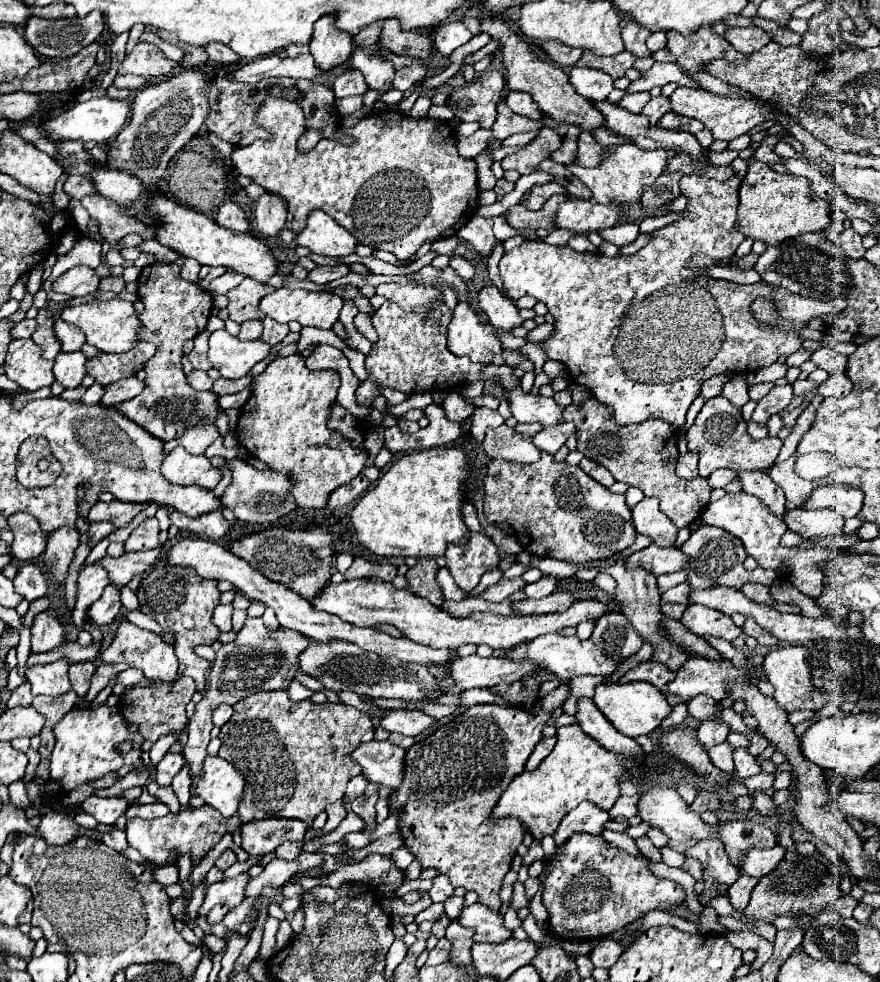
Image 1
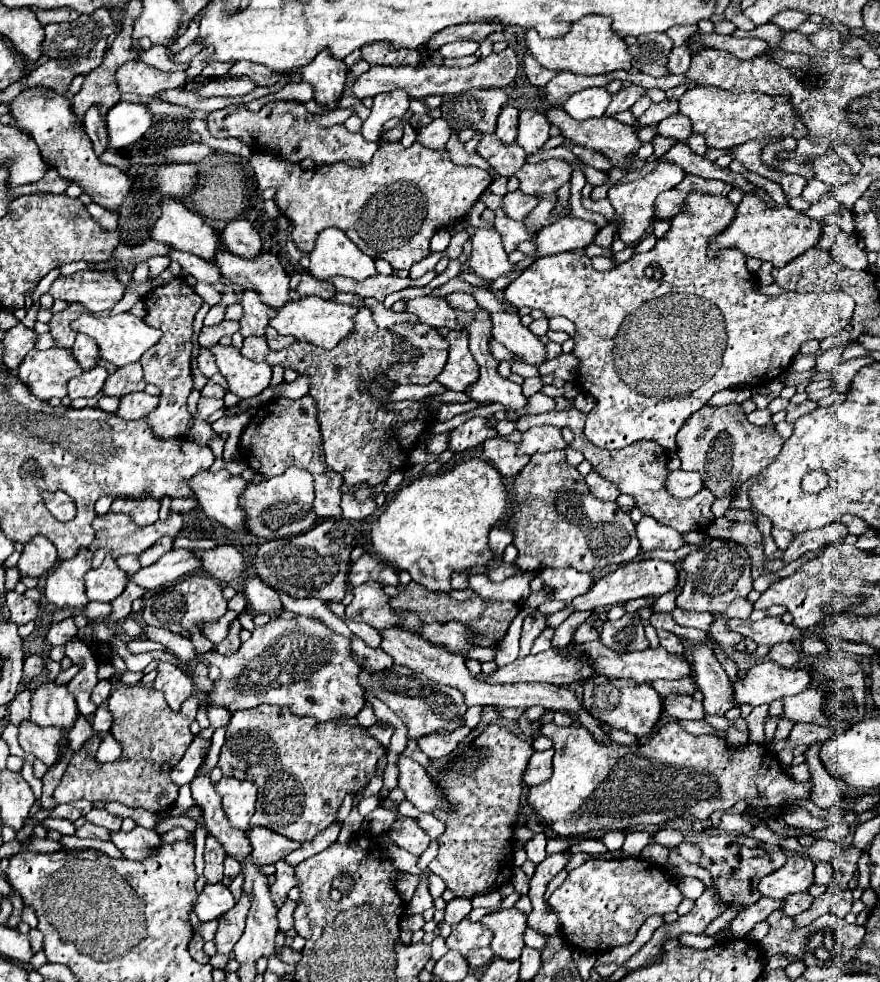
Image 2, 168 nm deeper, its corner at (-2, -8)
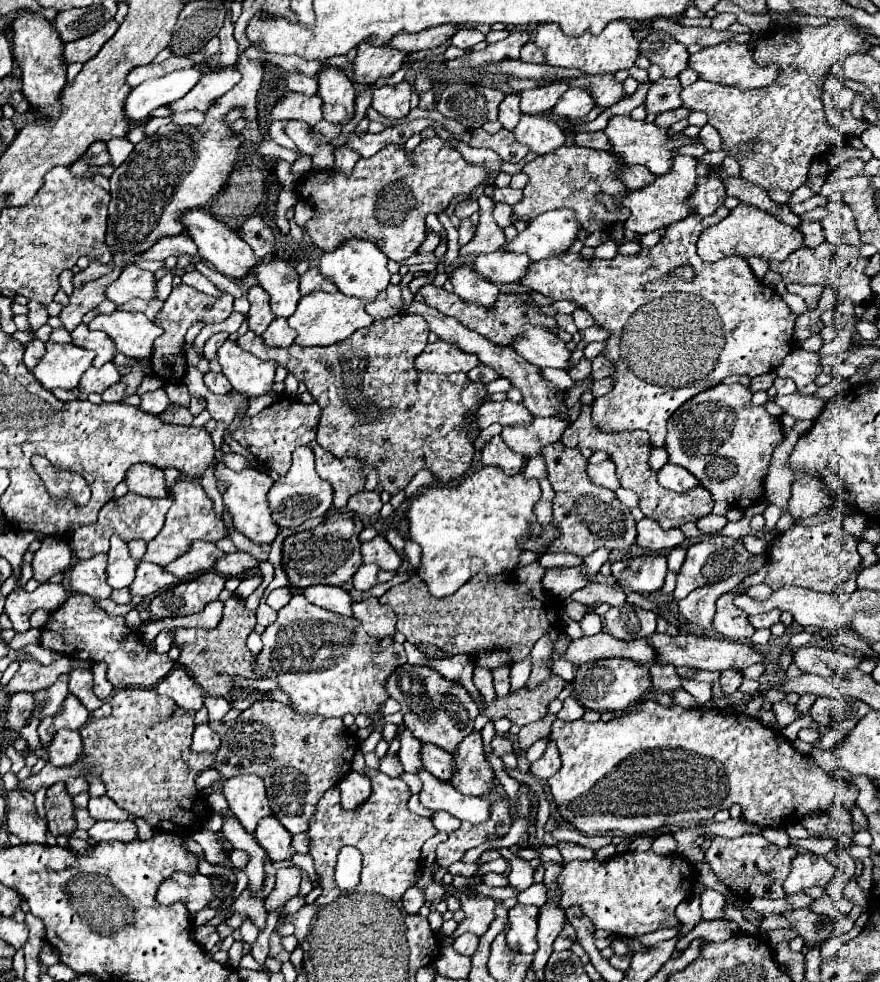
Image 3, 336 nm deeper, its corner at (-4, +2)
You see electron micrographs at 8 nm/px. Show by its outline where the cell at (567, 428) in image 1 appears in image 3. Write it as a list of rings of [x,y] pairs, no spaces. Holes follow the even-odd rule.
[[[553,416],[533,418],[529,426],[505,426],[501,432],[501,438],[513,452],[531,460],[541,452],[543,446],[557,442],[563,436],[565,428],[567,424]]]

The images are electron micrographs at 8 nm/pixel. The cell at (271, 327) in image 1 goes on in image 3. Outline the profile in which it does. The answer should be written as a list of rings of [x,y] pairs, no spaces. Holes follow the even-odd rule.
[[[275,318],[269,328],[261,334],[261,338],[267,346],[289,346],[295,340],[295,330],[287,326],[285,318]]]

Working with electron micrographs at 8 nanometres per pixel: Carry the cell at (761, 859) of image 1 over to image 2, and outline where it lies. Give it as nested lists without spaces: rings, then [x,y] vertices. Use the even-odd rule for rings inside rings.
[[[789,856],[787,864],[773,872],[773,876],[765,876],[761,880],[761,894],[775,898],[775,900],[785,900],[791,894],[807,892],[815,884],[813,876],[815,864],[807,856]]]

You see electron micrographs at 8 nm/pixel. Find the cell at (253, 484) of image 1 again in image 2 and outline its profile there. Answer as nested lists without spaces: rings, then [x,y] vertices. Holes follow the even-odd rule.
[[[287,468],[281,476],[269,478],[261,484],[251,484],[241,496],[241,506],[245,506],[247,510],[247,524],[251,534],[265,540],[277,540],[307,532],[317,522],[317,514],[313,512],[313,500],[313,476],[301,468]]]

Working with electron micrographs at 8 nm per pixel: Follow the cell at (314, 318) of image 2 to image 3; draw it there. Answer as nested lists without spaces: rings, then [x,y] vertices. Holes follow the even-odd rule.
[[[311,292],[303,296],[297,304],[295,314],[289,318],[289,326],[297,332],[295,342],[301,346],[329,346],[349,338],[355,330],[365,328],[373,322],[373,318],[365,312],[365,304],[359,298],[347,298],[339,292]]]

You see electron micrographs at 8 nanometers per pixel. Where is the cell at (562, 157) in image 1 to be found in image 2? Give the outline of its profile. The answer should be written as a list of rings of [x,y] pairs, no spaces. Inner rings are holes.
[[[583,168],[583,172],[585,172],[585,176],[587,176],[587,182],[591,184],[591,186],[601,186],[601,184],[605,184],[605,180],[609,178],[609,174],[607,172],[599,172],[599,170],[595,170],[595,168]]]

